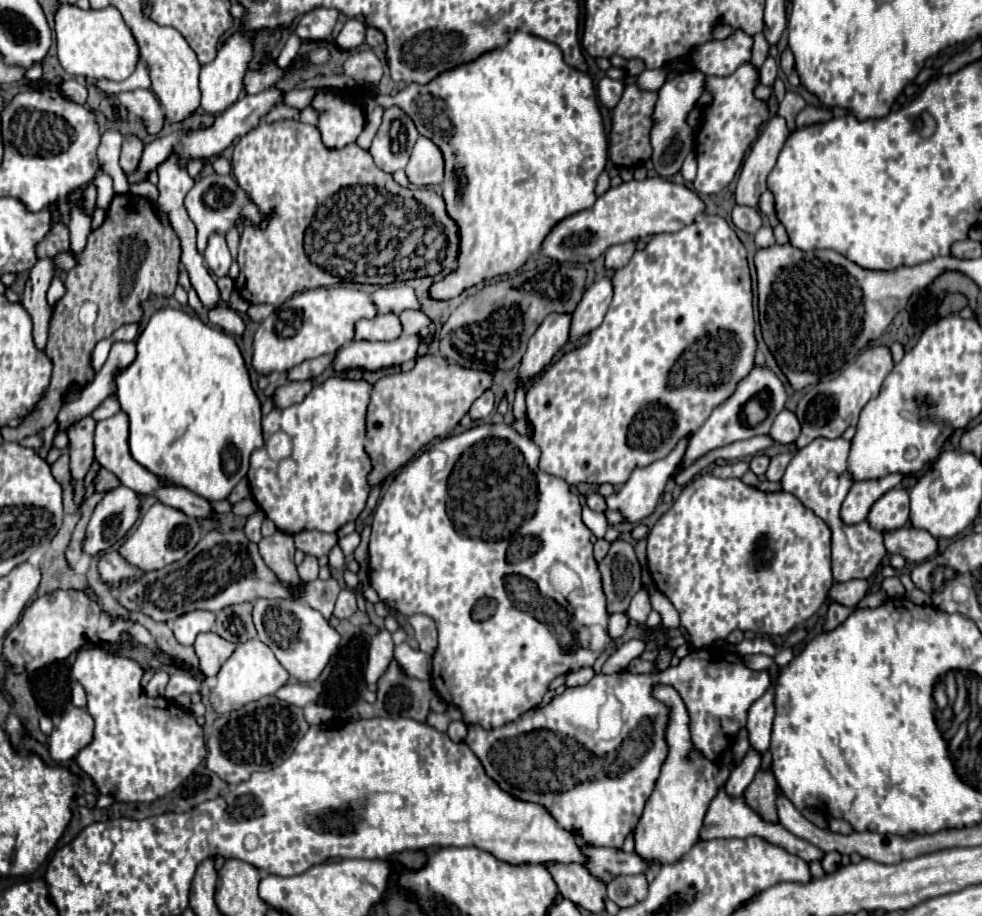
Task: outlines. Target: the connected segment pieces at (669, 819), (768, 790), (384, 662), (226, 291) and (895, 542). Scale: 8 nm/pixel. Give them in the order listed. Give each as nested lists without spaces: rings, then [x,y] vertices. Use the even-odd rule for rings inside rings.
[[[666,685],[656,687],[654,697],[670,707],[670,723],[666,729],[666,741],[670,751],[662,765],[654,793],[650,795],[644,813],[638,821],[634,833],[634,841],[636,841],[634,851],[650,867],[660,867],[660,865],[670,865],[674,861],[680,861],[682,855],[686,855],[698,843],[700,839],[698,833],[702,829],[702,819],[708,811],[708,805],[726,783],[730,769],[728,765],[716,765],[704,759],[698,751],[692,749],[690,733],[688,733],[688,713],[680,695],[672,687]]]
[[[758,771],[754,781],[750,783],[750,789],[744,793],[746,805],[758,813],[764,821],[778,823],[778,813],[776,813],[776,779],[770,771],[762,773]]]
[[[382,629],[374,639],[370,641],[368,647],[368,663],[366,663],[366,683],[376,683],[392,663],[392,635]]]
[[[220,277],[220,279],[216,279],[216,285],[218,285],[218,291],[220,291],[220,297],[224,301],[228,301],[235,287],[234,280],[230,277]]]
[[[896,529],[884,533],[884,543],[888,553],[900,553],[904,559],[914,563],[922,563],[938,551],[938,539],[924,529]]]

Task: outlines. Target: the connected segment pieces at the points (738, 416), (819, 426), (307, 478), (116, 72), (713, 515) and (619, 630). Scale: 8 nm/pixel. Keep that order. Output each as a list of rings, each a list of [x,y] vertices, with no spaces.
[[[758,367],[752,369],[750,375],[738,383],[734,395],[728,401],[724,401],[722,405],[718,405],[710,413],[710,417],[702,423],[702,427],[694,435],[690,435],[686,453],[672,477],[676,477],[678,471],[690,467],[696,459],[704,457],[712,449],[730,445],[734,441],[750,439],[756,435],[766,435],[772,427],[774,417],[784,409],[784,403],[786,403],[786,391],[784,391],[782,381],[770,369],[758,369]]]
[[[867,347],[855,359],[846,363],[838,372],[838,377],[832,381],[818,383],[810,387],[810,391],[800,399],[796,417],[802,425],[802,433],[794,445],[800,449],[814,441],[816,437],[826,437],[826,439],[836,439],[844,433],[846,427],[854,427],[858,423],[858,415],[862,407],[880,393],[882,381],[886,375],[892,371],[892,355],[888,347]]]
[[[328,377],[324,383],[314,385],[298,405],[290,405],[288,409],[274,407],[262,419],[264,439],[276,431],[284,431],[294,445],[292,455],[282,461],[272,461],[266,449],[256,449],[250,457],[248,481],[254,501],[280,531],[290,535],[304,529],[338,531],[364,509],[370,493],[366,477],[372,469],[364,451],[370,387],[364,379]]]
[[[58,3],[54,15],[54,31],[58,43],[58,59],[70,75],[124,81],[138,63],[138,45],[116,7],[84,11],[72,3]]]
[[[710,473],[696,475],[688,485],[684,485],[680,497],[672,503],[672,507],[654,523],[654,527],[648,533],[648,569],[652,575],[652,581],[660,593],[664,593],[670,603],[676,607],[680,613],[680,625],[688,631],[690,643],[696,649],[708,647],[716,639],[726,639],[730,631],[740,629],[740,631],[760,631],[766,635],[786,635],[798,625],[802,625],[808,617],[812,617],[818,607],[826,601],[826,595],[834,583],[832,571],[830,571],[830,529],[828,525],[816,517],[810,509],[806,509],[792,493],[778,491],[778,493],[764,493],[756,487],[744,485],[740,479],[718,479],[712,477]]]
[[[614,613],[610,615],[610,623],[608,623],[608,635],[612,639],[618,639],[628,627],[628,617],[624,613]]]

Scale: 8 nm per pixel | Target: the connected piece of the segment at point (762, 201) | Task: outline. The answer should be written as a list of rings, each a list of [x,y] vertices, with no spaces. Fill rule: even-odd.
[[[766,190],[760,196],[758,208],[761,213],[767,216],[770,216],[772,215],[772,213],[775,213],[774,196],[769,190]]]

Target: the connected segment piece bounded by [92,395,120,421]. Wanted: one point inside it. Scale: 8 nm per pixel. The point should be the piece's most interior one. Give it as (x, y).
(110, 407)

